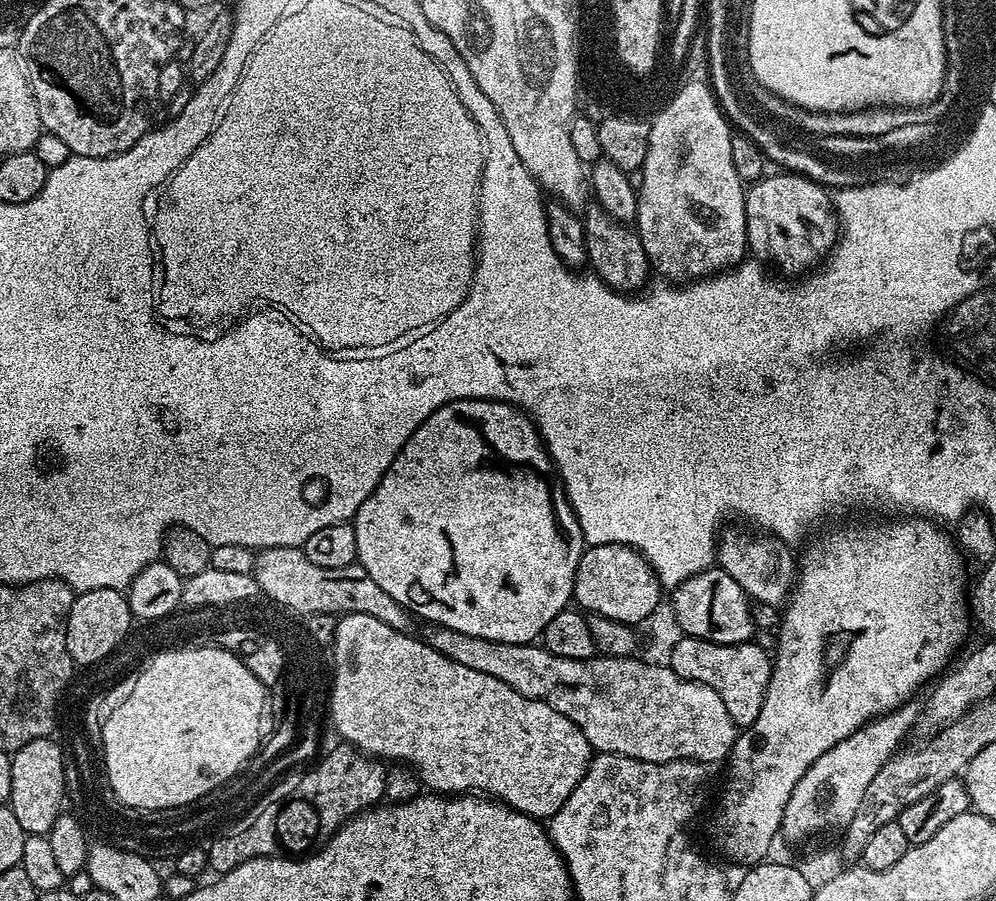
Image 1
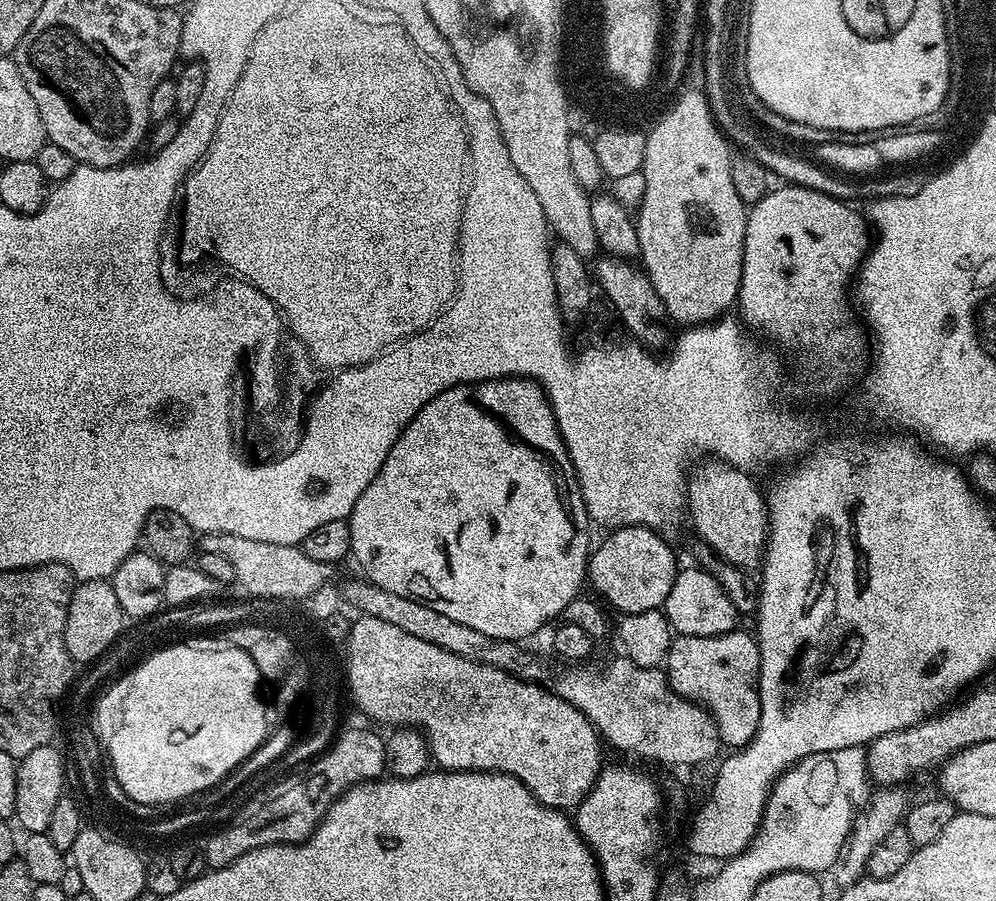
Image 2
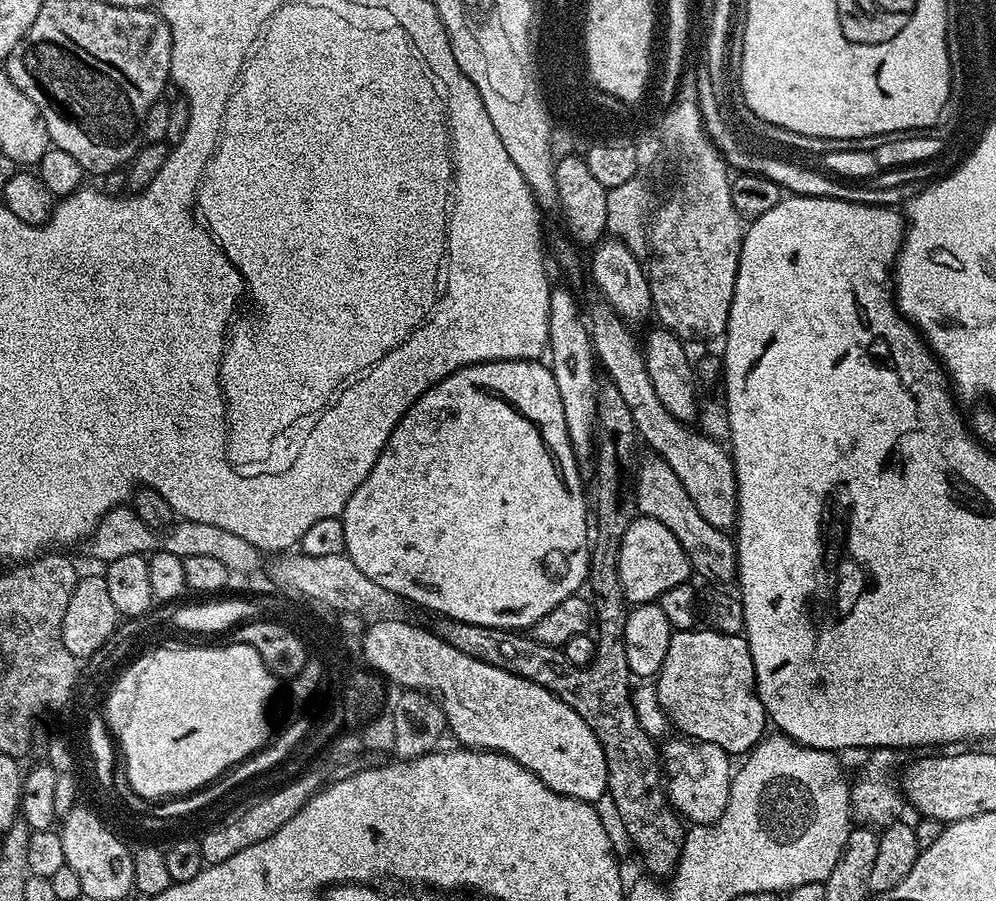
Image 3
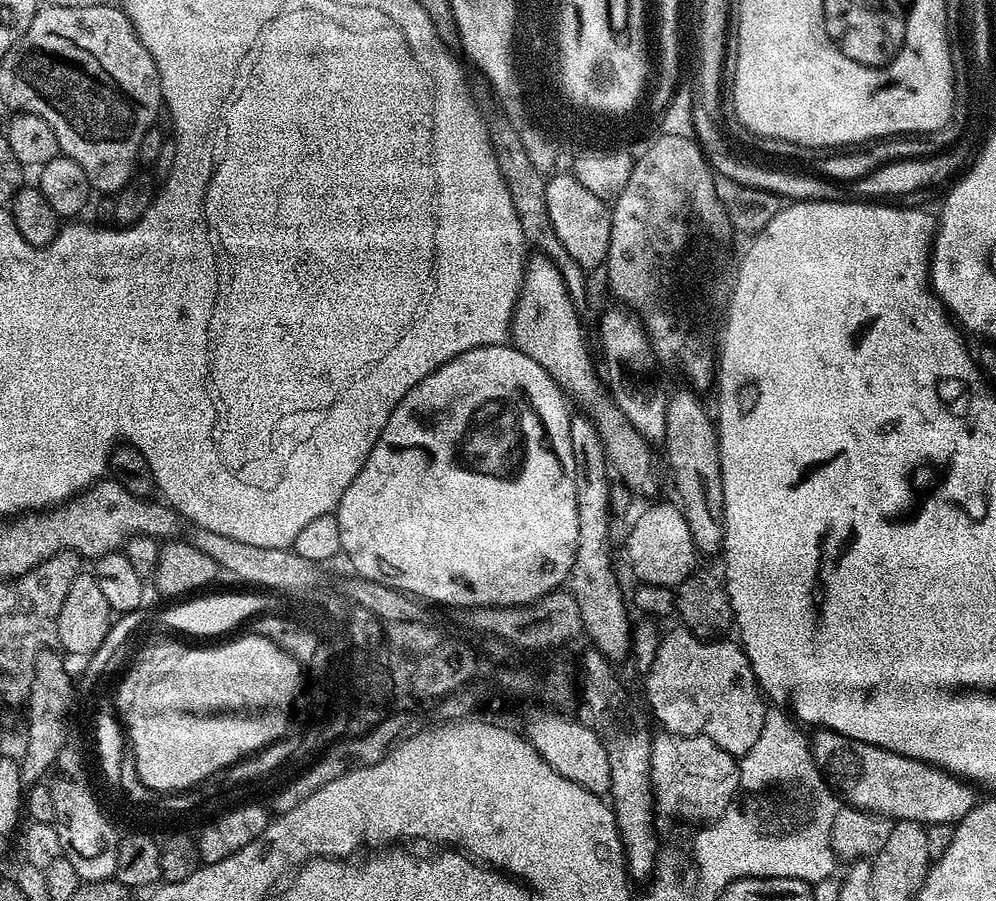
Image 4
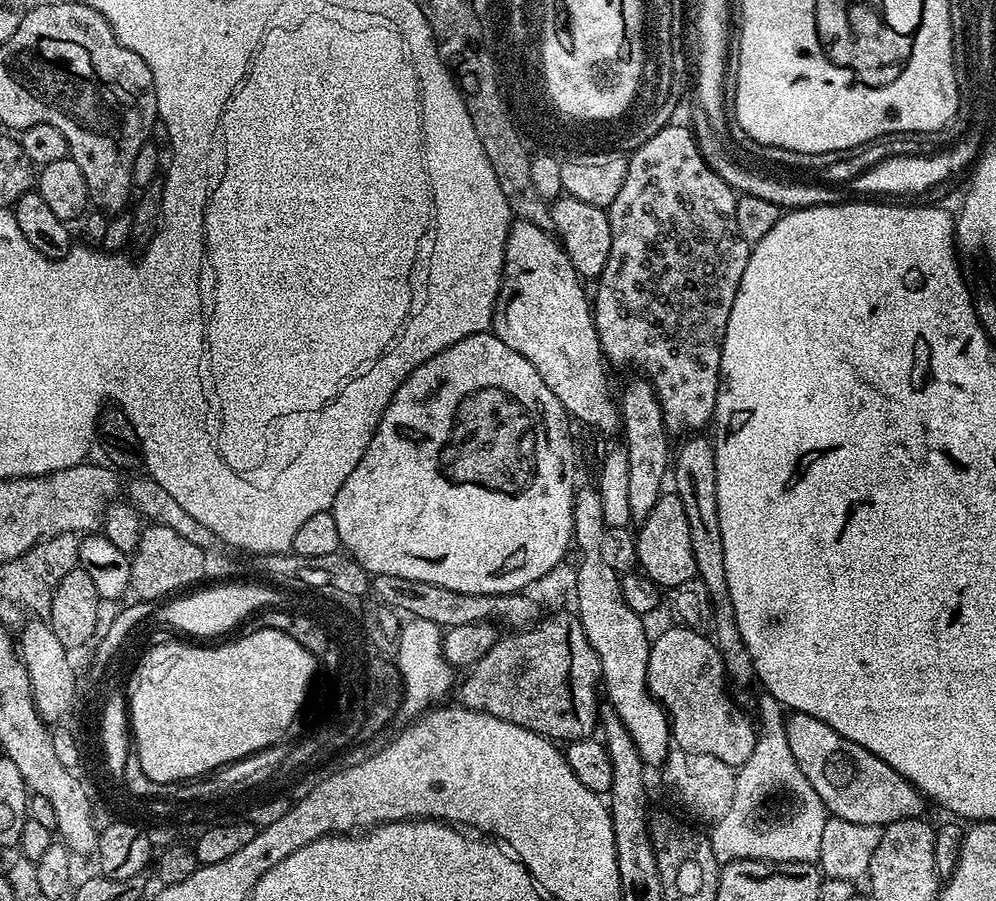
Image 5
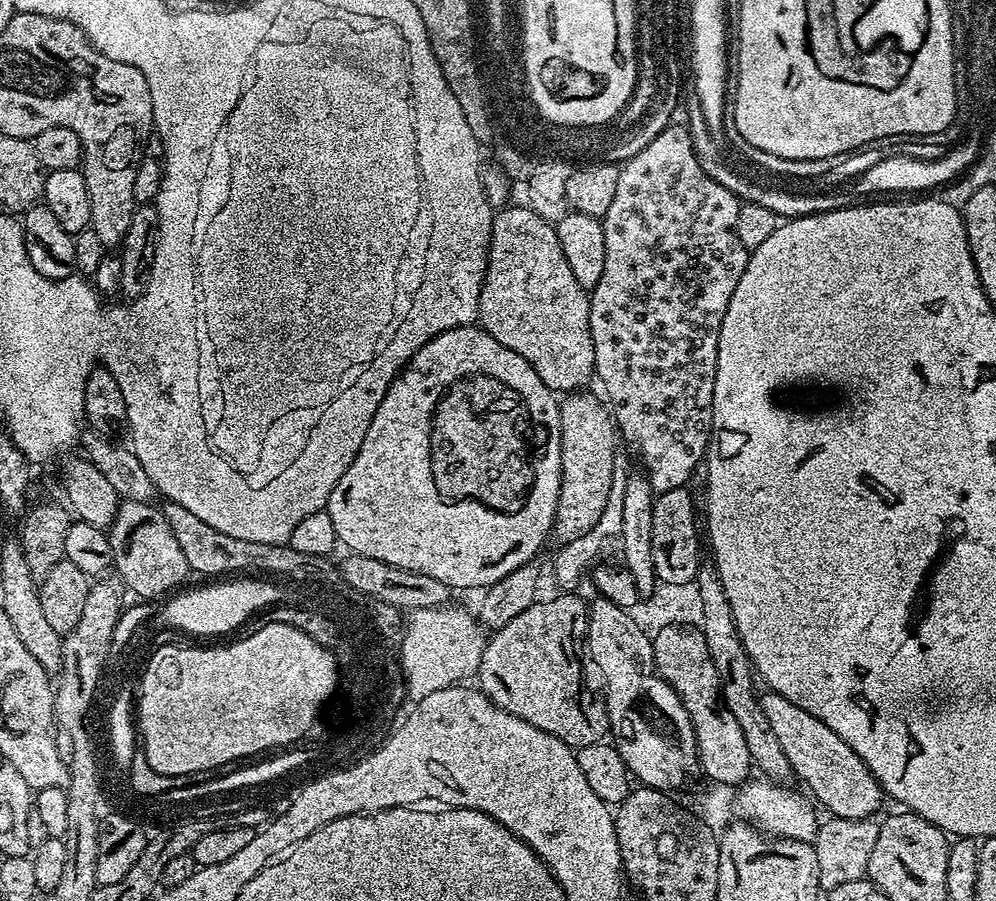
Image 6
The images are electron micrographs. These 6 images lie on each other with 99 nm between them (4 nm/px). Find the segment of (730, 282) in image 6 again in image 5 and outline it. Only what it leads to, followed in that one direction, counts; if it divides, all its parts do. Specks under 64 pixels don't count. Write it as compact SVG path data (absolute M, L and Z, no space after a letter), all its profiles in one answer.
M671 122L658 130L649 141L628 156L628 169L626 182L622 182L622 190L618 190L618 198L606 209L612 241L610 242L610 258L606 258L606 266L602 274L595 281L596 296L594 292L594 319L598 330L598 342L604 352L605 361L613 369L616 368L641 368L643 375L652 383L652 388L657 392L664 425L669 433L684 432L692 434L703 424L711 425L716 415L716 399L720 389L720 359L726 326L730 322L730 310L734 306L734 298L738 294L738 286L742 282L742 274L746 274L746 262L750 258L752 249L744 241L742 234L738 234L738 222L734 218L737 193L704 161L700 153L700 145L691 127Z

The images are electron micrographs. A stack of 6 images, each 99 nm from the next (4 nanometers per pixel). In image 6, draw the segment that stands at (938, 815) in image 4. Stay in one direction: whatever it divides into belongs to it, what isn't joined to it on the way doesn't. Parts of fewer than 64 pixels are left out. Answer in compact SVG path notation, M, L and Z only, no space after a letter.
M771 690L765 693L762 703L766 719L770 721L770 730L774 730L778 743L782 745L782 754L786 754L795 779L800 779L809 788L807 791L829 808L832 816L847 820L875 817L882 793L880 783L874 774L870 774L866 762L862 762L862 758L858 758L858 754L854 754L854 750L850 750L850 746L846 746L846 742L842 742L842 738L838 738L838 734L834 734L826 722L814 718L814 714L806 714L802 706L794 706L794 702L782 698L782 694Z

